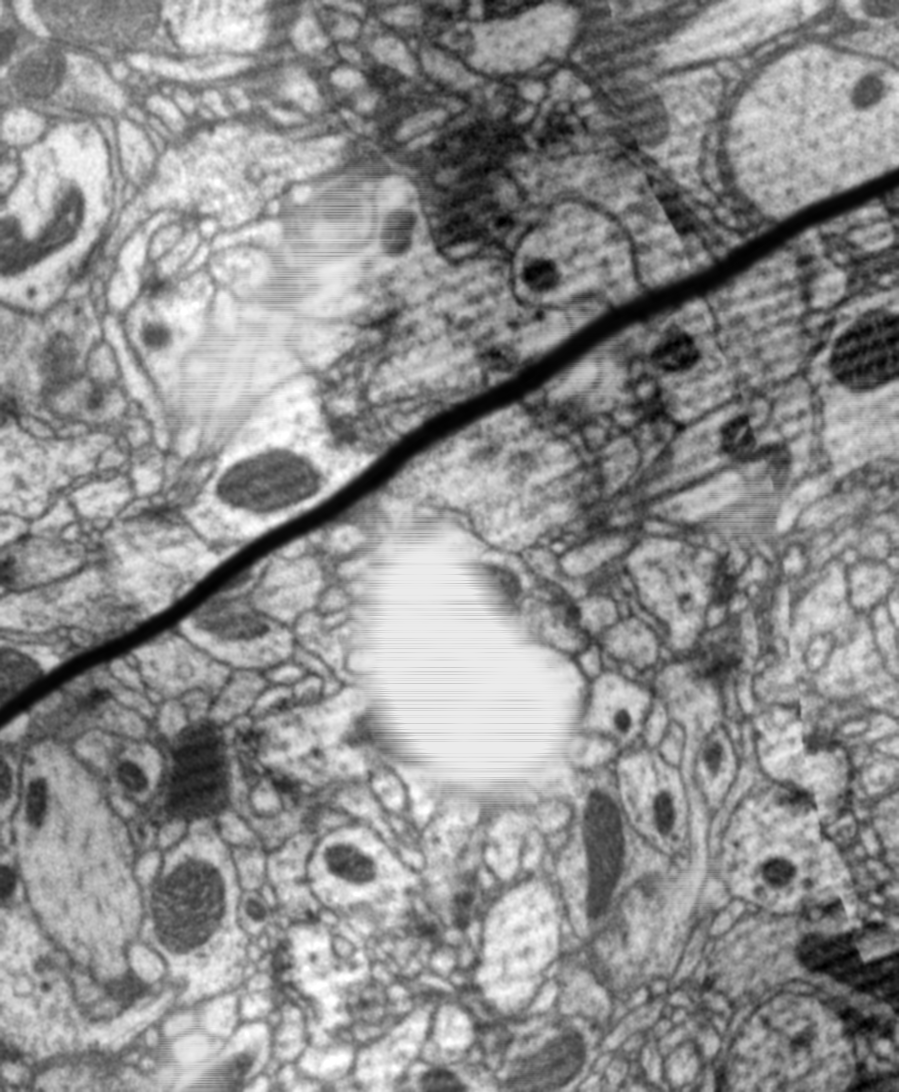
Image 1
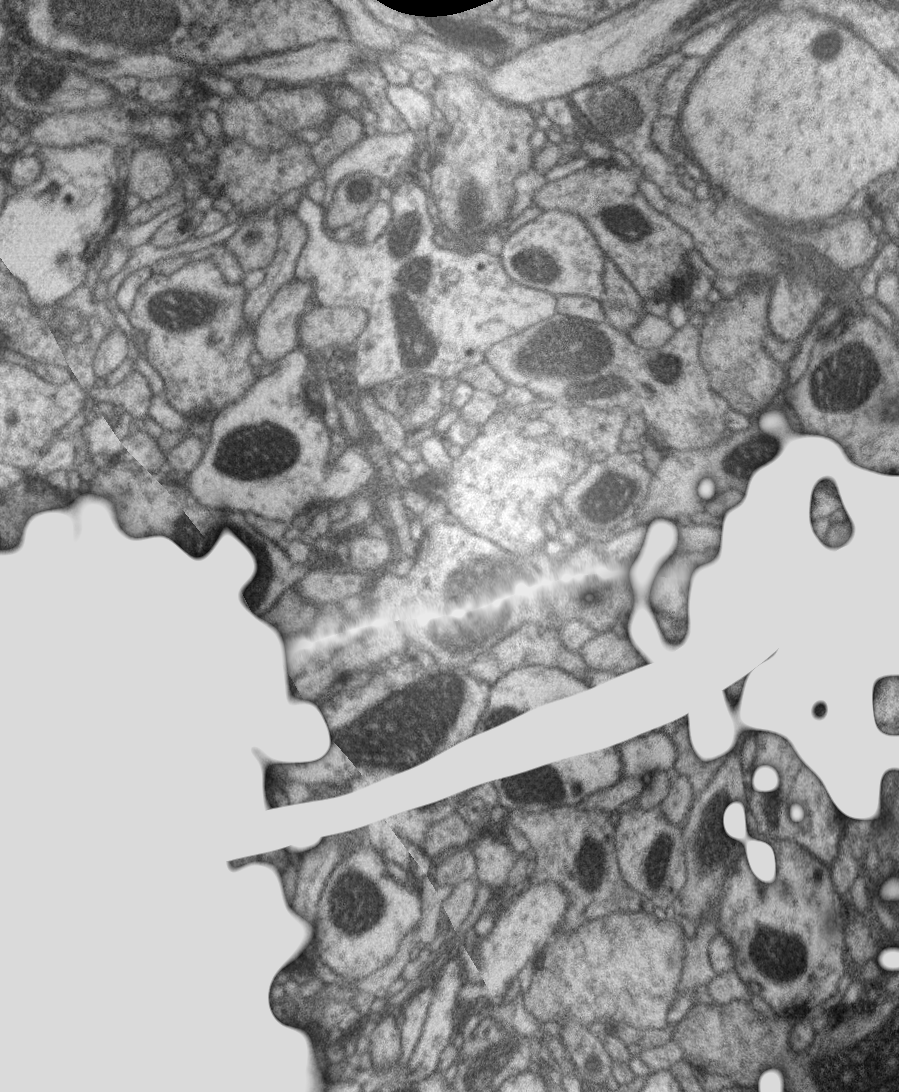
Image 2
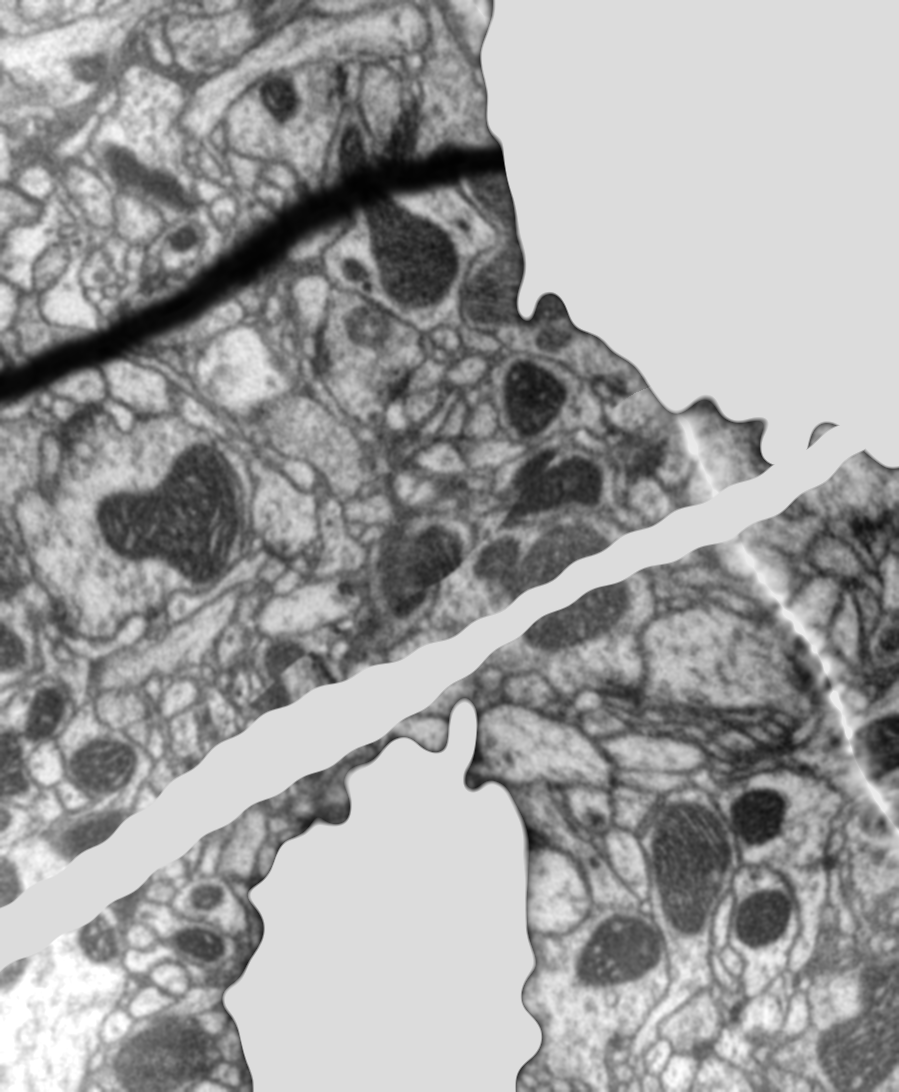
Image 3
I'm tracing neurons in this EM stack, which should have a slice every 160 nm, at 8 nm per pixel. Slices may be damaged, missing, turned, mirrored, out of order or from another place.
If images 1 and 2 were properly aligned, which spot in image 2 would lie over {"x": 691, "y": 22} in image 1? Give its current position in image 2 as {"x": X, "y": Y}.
{"x": 658, "y": 7}

